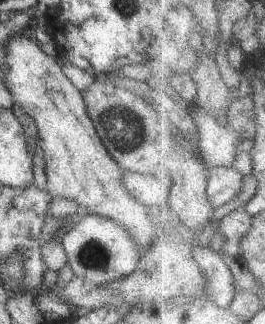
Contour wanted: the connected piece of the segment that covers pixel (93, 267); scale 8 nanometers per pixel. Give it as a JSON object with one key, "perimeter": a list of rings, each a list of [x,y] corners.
{"perimeter":[[[96,214],[76,219],[74,227],[63,233],[60,240],[67,254],[67,265],[74,272],[74,277],[96,286],[130,276],[142,258],[138,246],[120,224]]]}

